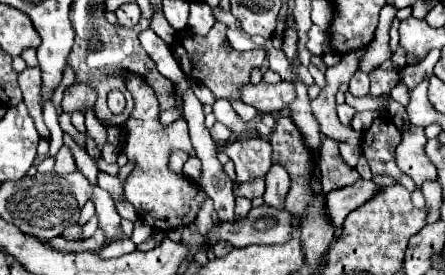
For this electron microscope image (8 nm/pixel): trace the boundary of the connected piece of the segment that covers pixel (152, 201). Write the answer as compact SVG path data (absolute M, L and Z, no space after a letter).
M129 77L127 79L127 89L133 91L135 99L135 111L127 120L125 125L125 143L123 151L127 153L129 159L137 161L135 169L131 175L125 179L123 191L125 199L135 207L139 219L155 229L167 231L167 229L177 229L177 227L187 227L195 221L199 209L203 207L203 201L207 199L205 191L193 181L189 181L183 173L173 173L169 169L169 153L173 149L183 149L189 155L195 155L189 131L187 131L187 121L175 121L167 127L161 127L159 123L159 109L157 109L157 99L155 93L141 81L141 77Z

